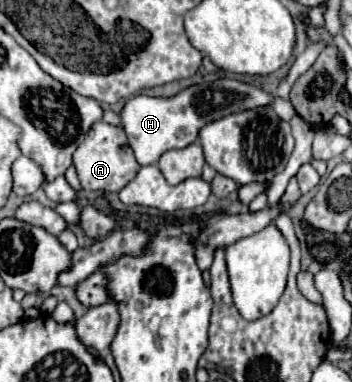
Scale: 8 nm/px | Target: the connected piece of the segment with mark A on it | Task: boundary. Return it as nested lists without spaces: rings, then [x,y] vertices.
[[[98,121],[90,127],[84,143],[76,149],[74,167],[78,171],[82,189],[86,189],[86,191],[120,191],[126,183],[130,183],[134,179],[140,165],[134,157],[132,147],[128,145],[124,129]]]

